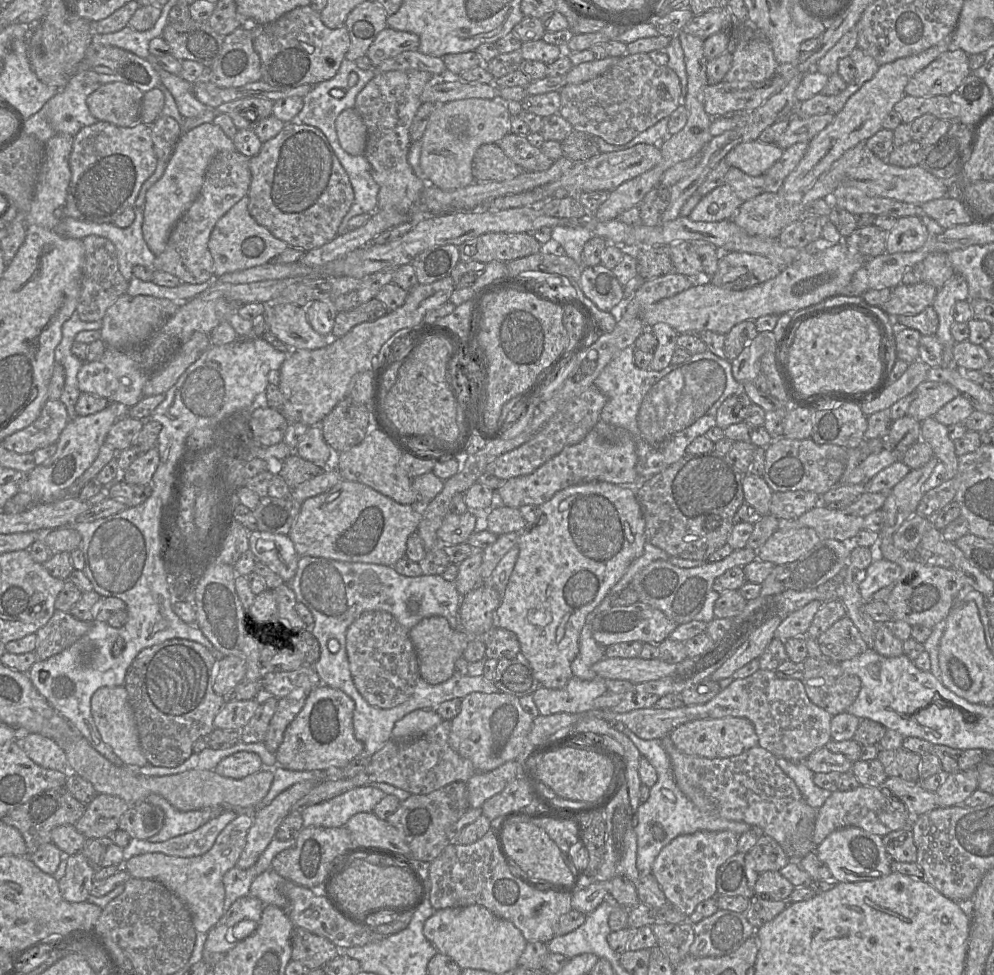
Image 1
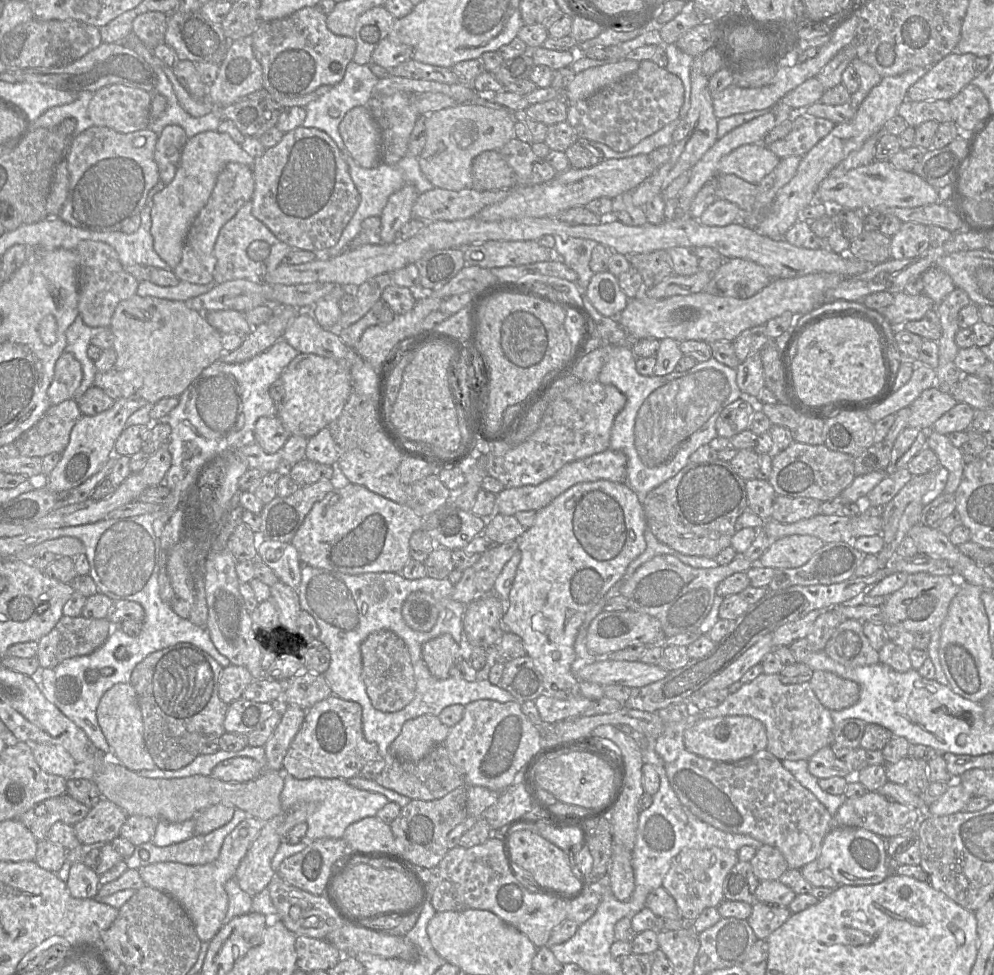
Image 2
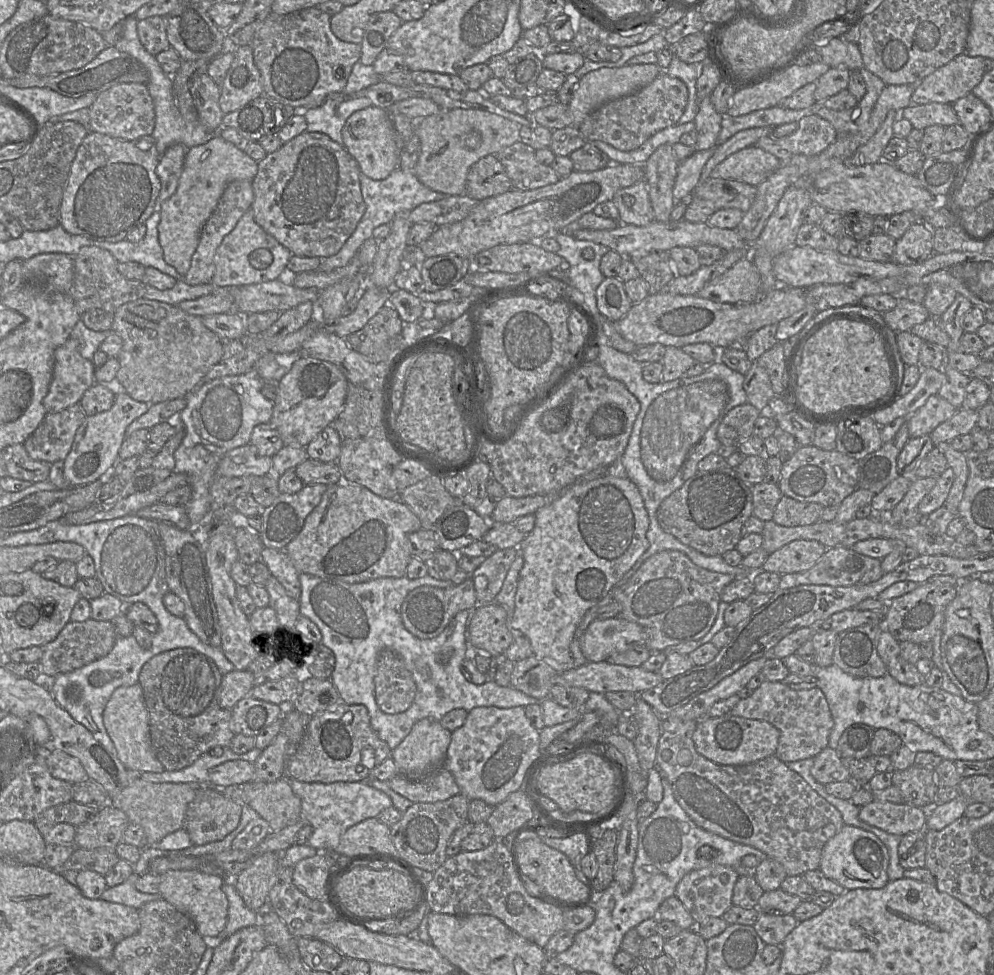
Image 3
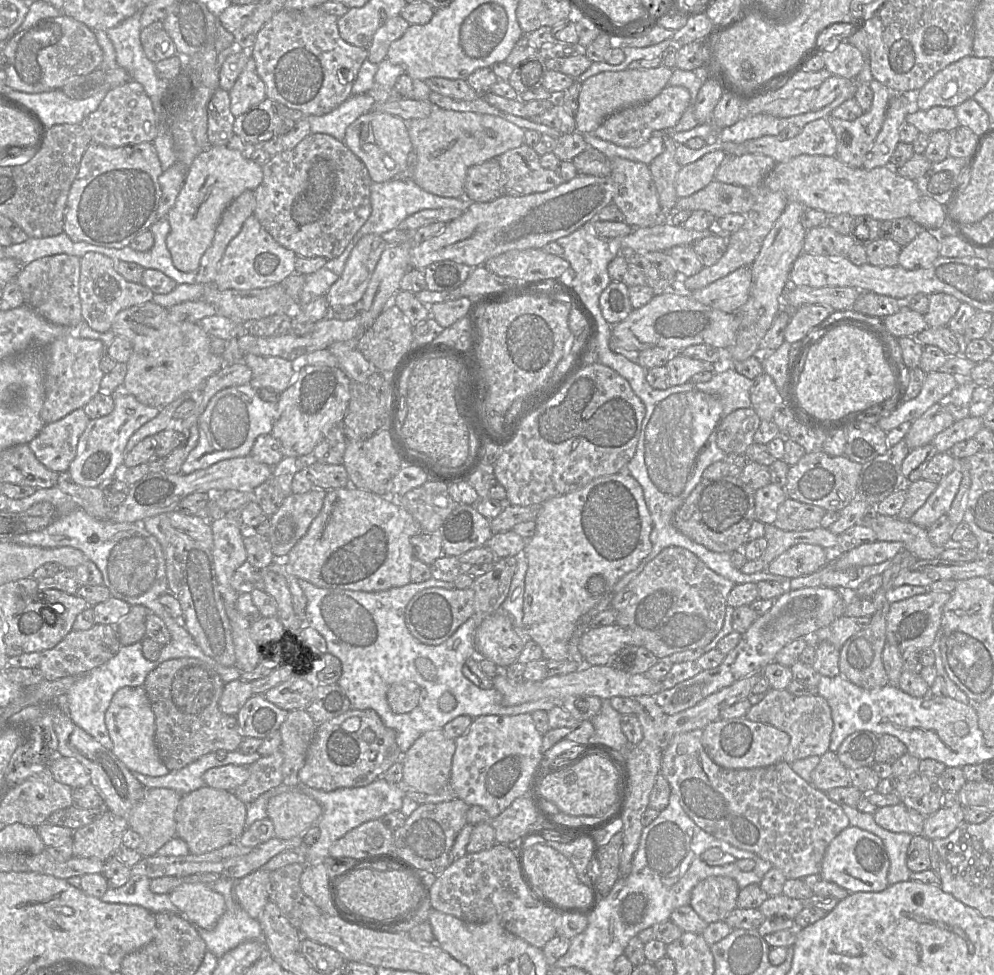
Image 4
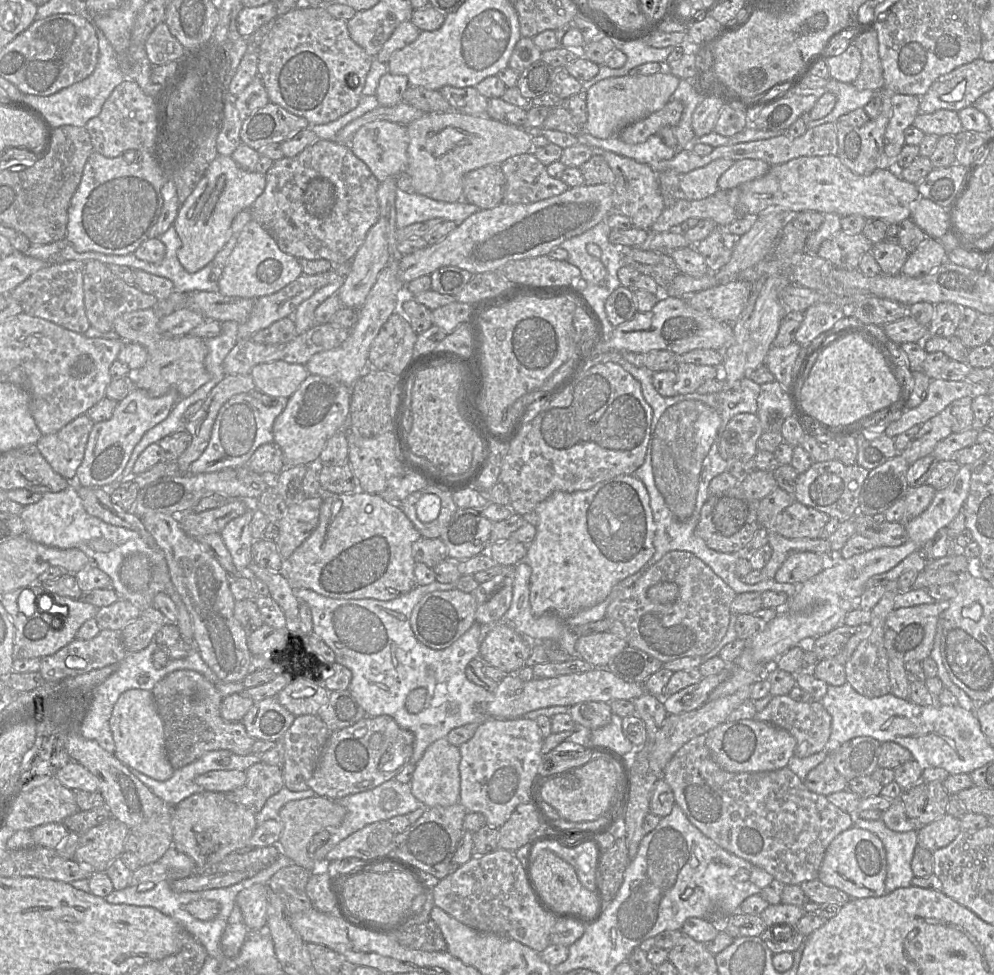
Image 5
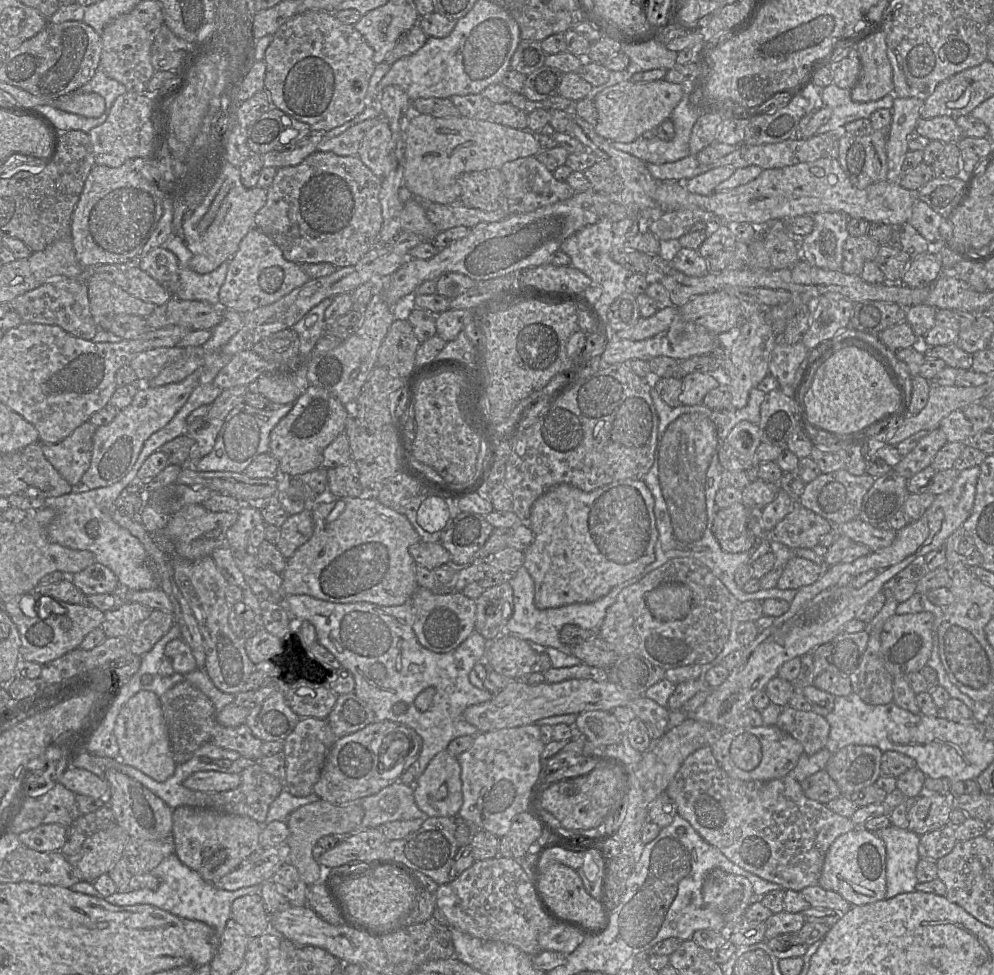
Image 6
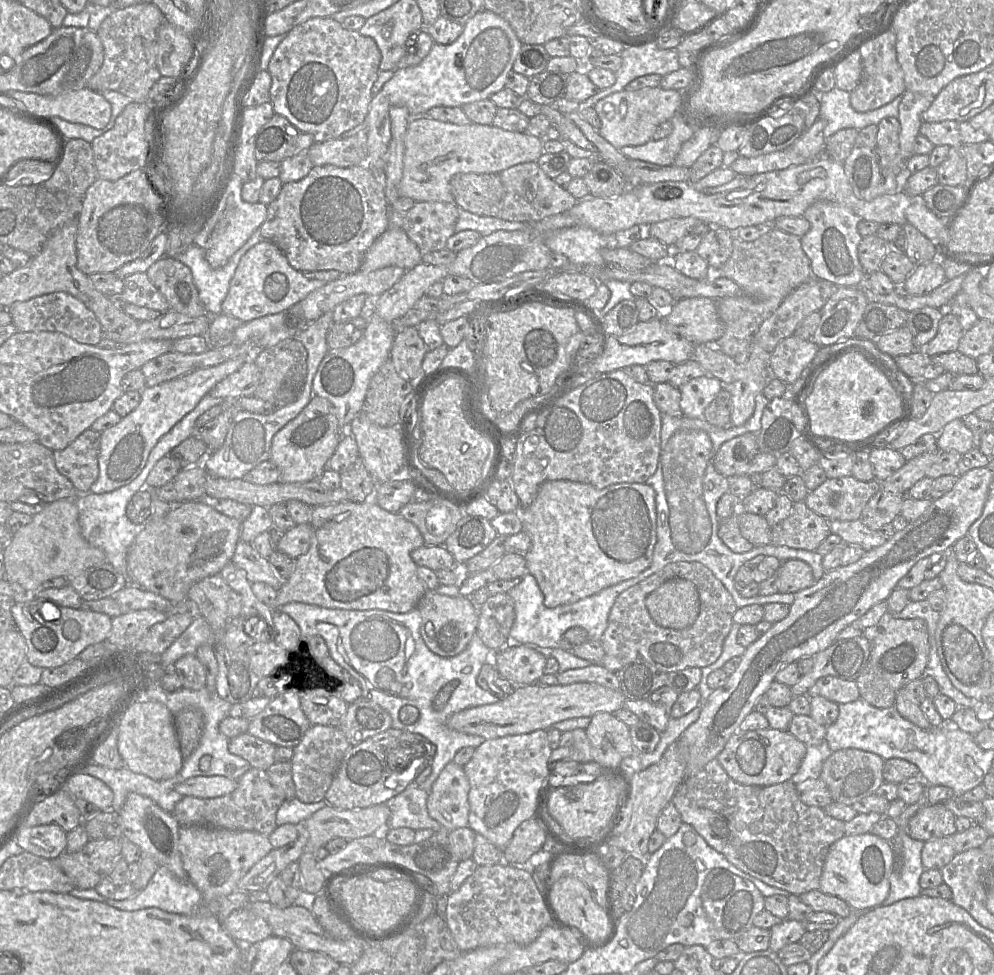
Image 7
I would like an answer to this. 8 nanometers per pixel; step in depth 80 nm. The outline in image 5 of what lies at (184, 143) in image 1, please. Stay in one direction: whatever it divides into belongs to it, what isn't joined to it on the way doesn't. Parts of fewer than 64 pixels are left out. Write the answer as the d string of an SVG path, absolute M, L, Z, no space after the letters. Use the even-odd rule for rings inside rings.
M231 156L215 157L191 194L180 205L173 222L181 241L177 257L187 272L196 273L212 262L228 241L235 216L251 207L263 193L265 185L265 175L241 169Z

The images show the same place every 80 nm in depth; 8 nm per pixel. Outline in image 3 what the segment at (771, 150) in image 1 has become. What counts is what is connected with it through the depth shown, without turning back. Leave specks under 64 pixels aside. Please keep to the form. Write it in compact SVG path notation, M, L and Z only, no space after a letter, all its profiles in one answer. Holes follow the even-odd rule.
M752 145L726 157L714 168L711 177L733 179L757 187L780 166L780 159Z

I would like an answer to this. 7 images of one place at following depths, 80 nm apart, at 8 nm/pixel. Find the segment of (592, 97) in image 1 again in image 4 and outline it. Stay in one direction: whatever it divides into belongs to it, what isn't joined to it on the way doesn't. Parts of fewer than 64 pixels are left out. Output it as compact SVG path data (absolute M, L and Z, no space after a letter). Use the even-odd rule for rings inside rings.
M668 84L653 99L624 108L605 118L593 135L618 146L639 147L649 140L654 131L671 131L681 119L689 101L690 94L685 87Z

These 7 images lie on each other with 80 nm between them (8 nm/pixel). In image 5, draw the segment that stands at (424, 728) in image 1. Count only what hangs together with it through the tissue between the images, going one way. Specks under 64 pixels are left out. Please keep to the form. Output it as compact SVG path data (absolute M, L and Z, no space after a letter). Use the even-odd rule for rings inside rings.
M447 738L433 742L425 750L422 758L415 765L410 781L411 793L425 808L448 807L460 801L460 751L451 745Z

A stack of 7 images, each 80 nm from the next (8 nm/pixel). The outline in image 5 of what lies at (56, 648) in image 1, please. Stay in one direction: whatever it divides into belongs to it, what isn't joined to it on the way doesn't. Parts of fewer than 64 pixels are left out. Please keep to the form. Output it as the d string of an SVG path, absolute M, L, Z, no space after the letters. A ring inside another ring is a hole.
M103 629L90 640L75 638L56 653L41 658L40 673L45 681L59 681L67 677L118 664L127 654L120 631Z

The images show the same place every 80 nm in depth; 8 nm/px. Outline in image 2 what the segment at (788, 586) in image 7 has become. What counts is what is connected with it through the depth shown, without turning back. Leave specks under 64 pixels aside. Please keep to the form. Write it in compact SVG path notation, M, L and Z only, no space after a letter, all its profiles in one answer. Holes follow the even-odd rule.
M786 536L771 542L759 564L773 569L796 568L805 564L823 545L816 536Z

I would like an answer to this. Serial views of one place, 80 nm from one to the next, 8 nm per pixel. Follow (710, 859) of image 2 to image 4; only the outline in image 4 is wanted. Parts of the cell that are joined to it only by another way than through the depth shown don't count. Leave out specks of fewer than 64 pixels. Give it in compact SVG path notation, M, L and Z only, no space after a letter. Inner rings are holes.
M711 876L692 889L689 906L707 924L724 921L736 908L738 892L738 884L733 878Z

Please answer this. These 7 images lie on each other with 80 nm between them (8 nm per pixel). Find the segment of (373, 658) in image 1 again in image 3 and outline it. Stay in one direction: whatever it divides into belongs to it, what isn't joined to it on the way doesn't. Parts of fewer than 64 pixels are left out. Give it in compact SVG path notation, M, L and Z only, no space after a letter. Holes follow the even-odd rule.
M388 648L377 655L374 686L376 703L387 714L406 711L412 705L417 690L401 656Z

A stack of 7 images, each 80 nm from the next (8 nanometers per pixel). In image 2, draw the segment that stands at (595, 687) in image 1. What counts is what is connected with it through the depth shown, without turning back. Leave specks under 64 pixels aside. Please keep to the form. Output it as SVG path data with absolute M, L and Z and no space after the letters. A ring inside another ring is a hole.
M546 694L539 696L535 701L544 724L555 724L567 718L583 716L591 706L591 700L579 695L567 700L553 698Z

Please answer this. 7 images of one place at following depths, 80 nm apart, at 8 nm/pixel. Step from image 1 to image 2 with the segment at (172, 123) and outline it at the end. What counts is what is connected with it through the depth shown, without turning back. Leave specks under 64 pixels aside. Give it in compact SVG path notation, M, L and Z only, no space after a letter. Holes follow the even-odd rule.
M168 125L158 134L154 159L158 166L161 182L150 190L149 201L173 180L186 141L186 134L178 125Z

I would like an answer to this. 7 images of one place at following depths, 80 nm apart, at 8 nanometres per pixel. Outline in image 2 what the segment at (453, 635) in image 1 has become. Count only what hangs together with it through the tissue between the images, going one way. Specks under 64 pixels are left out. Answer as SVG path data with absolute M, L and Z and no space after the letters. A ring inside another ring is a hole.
M445 633L422 645L422 658L431 675L444 680L450 676L456 661L462 658L462 648L450 634Z

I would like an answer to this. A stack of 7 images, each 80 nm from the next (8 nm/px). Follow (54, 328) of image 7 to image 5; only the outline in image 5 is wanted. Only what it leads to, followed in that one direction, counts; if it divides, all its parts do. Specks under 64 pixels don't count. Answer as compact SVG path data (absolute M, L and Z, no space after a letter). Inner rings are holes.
M54 261L33 273L10 294L18 301L25 313L84 334L91 327L84 305L84 268L84 261Z

